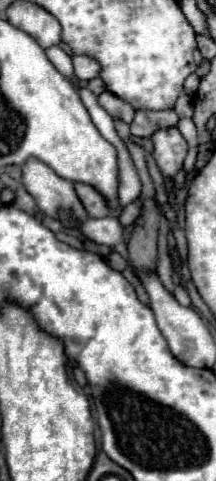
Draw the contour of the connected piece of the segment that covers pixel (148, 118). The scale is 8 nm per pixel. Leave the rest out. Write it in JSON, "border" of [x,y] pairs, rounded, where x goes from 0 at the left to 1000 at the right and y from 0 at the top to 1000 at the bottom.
{"border":[[[639,229],[602,258],[602,274],[620,283],[704,283],[722,270],[824,262],[824,249],[833,245],[806,229],[750,229],[750,233]]]}

